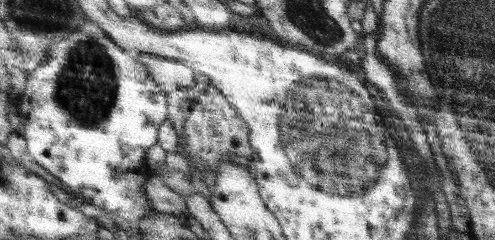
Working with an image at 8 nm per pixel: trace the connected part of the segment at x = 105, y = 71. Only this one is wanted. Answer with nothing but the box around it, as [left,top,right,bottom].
[18,18,170,223]

